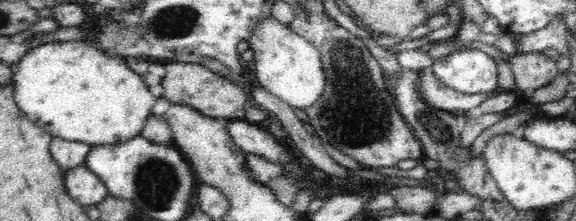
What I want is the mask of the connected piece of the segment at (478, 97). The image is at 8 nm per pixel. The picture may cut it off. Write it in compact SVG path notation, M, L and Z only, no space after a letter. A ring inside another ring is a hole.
M426 69L420 74L420 95L421 98L429 106L433 108L455 112L465 111L478 107L488 97L486 94L464 94L450 87L446 87L444 83L440 83L436 76L432 75L432 69Z

